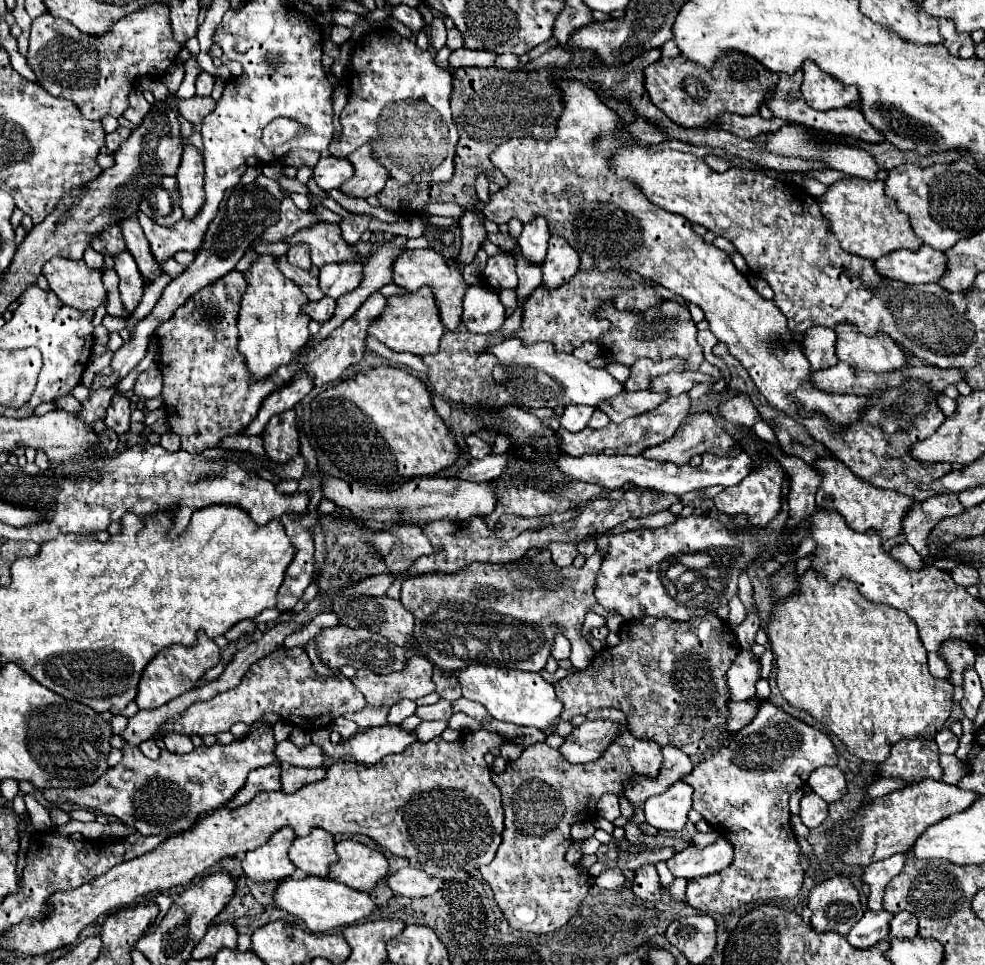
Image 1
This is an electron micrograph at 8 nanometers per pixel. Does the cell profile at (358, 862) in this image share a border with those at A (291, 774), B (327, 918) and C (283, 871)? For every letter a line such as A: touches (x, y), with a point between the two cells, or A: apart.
A: apart
B: touches (346, 885)
C: apart

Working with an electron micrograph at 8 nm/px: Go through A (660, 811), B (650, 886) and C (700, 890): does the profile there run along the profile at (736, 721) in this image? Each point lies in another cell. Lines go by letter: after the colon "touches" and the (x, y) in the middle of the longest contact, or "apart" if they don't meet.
A: apart
B: apart
C: touches (750, 721)

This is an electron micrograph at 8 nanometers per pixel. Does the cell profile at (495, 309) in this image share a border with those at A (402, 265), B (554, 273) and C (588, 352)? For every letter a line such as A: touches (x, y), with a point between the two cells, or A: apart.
A: touches (462, 303)
B: apart
C: apart

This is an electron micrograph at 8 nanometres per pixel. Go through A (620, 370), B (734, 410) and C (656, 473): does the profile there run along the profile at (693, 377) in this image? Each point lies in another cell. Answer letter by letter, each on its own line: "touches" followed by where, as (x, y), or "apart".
A: apart
B: apart
C: apart

